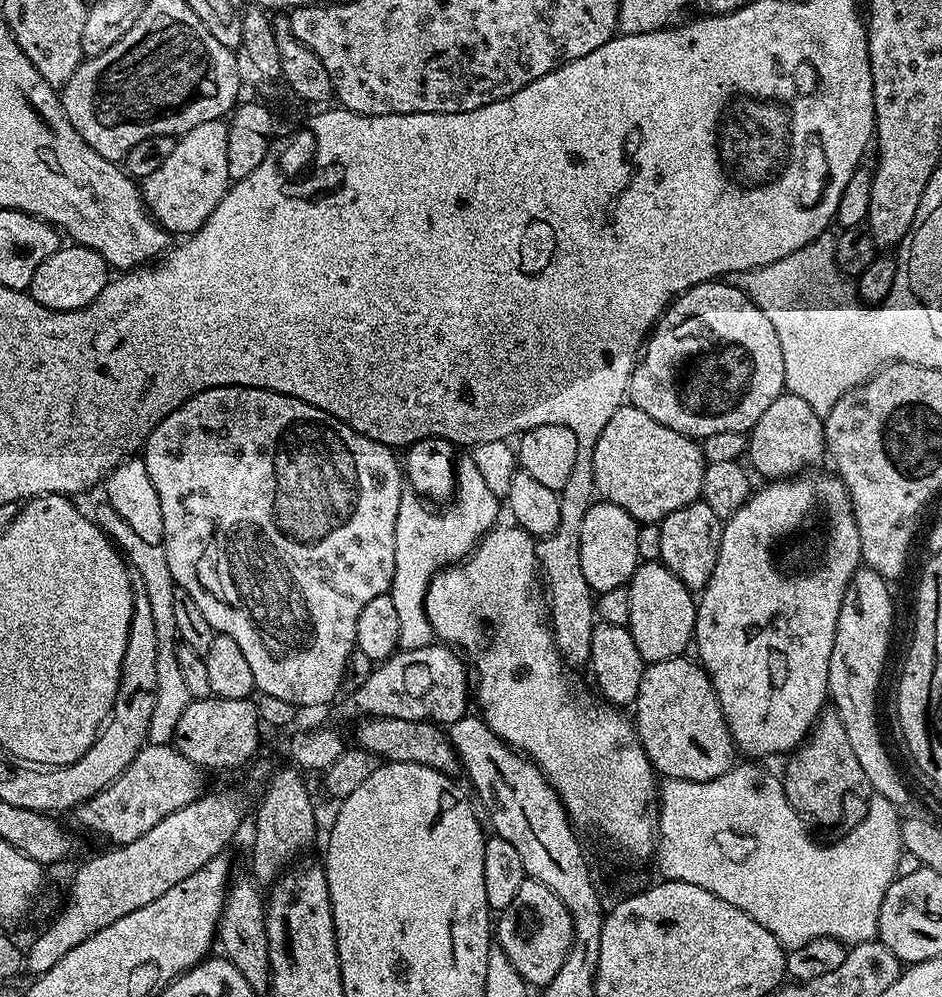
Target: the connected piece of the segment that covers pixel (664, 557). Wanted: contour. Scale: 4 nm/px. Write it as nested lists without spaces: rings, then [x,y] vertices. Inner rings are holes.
[[[697,502],[674,510],[674,514],[659,521],[659,526],[662,534],[659,563],[666,565],[687,588],[707,588],[718,562],[722,518],[708,504]]]

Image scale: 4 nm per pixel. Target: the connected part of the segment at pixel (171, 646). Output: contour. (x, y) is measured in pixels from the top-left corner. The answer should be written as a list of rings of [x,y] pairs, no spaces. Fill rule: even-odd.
[[[100,502],[96,509],[90,512],[96,525],[103,532],[108,533],[108,539],[116,545],[121,556],[124,557],[129,569],[138,577],[139,587],[146,590],[146,598],[150,598],[150,614],[154,617],[154,631],[158,633],[158,686],[154,698],[154,714],[150,718],[148,743],[172,744],[176,738],[178,722],[186,706],[193,700],[190,690],[186,690],[186,678],[182,678],[182,669],[178,667],[176,657],[176,622],[174,618],[174,594],[176,583],[170,574],[170,565],[166,563],[163,544],[145,542],[107,502]],[[140,575],[140,580],[139,576]]]

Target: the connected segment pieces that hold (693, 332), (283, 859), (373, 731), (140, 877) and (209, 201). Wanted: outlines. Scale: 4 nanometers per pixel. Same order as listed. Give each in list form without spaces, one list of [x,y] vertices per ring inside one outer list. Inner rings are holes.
[[[709,282],[683,292],[664,309],[632,371],[628,396],[630,403],[646,410],[654,422],[662,422],[662,426],[670,426],[684,436],[703,438],[727,431],[747,433],[785,390],[782,346],[770,318],[736,285]]]
[[[295,766],[280,768],[267,777],[268,789],[264,792],[264,801],[256,812],[256,841],[252,844],[252,872],[261,885],[271,885],[280,876],[285,866],[303,848],[312,844],[316,836],[316,812],[312,809],[312,800],[308,797],[308,788],[304,785],[305,773]]]
[[[370,716],[359,721],[355,743],[373,752],[381,761],[394,764],[417,764],[433,768],[455,777],[461,771],[460,757],[448,741],[448,733],[441,725],[429,720],[411,721],[407,718]],[[457,772],[457,773],[456,773]]]
[[[220,792],[213,796],[204,794],[199,800],[174,810],[174,814],[166,814],[166,818],[146,830],[142,838],[109,847],[109,852],[90,857],[73,874],[68,901],[56,921],[26,948],[23,971],[29,972],[32,978],[46,974],[46,970],[62,962],[62,957],[70,954],[78,942],[86,942],[86,938],[98,934],[98,930],[110,926],[110,922],[118,922],[118,918],[162,898],[170,886],[178,886],[182,878],[190,878],[194,870],[202,870],[210,858],[225,851],[224,847],[235,838],[247,812],[248,800],[240,792],[229,796]]]
[[[223,119],[202,122],[202,126],[194,126],[194,130],[179,137],[174,154],[170,154],[160,169],[154,170],[154,174],[142,182],[148,215],[161,224],[165,232],[194,233],[208,221],[210,214],[214,214],[218,202],[222,202],[230,187],[226,162],[227,141],[228,126]]]

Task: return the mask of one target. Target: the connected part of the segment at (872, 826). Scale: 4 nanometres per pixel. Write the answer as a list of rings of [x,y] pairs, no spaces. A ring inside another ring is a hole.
[[[744,763],[748,764],[742,765],[741,768],[739,766],[733,767],[726,774],[722,774],[710,782],[665,779],[659,785],[660,826],[658,829],[658,843],[654,848],[654,861],[656,860],[661,872],[659,875],[666,880],[690,882],[694,886],[702,886],[702,890],[710,890],[710,894],[718,894],[718,898],[730,902],[730,906],[738,906],[738,910],[750,914],[750,918],[754,918],[754,922],[758,922],[758,926],[766,926],[766,930],[770,930],[770,934],[774,934],[774,938],[778,938],[778,942],[788,950],[802,946],[819,936],[828,936],[832,940],[841,940],[845,946],[877,939],[878,914],[882,910],[882,898],[886,898],[886,890],[897,877],[896,867],[902,851],[900,842],[900,821],[902,816],[901,813],[896,813],[899,812],[897,805],[891,804],[886,798],[873,795],[867,801],[867,803],[869,802],[868,813],[841,840],[836,840],[833,844],[815,844],[812,841],[811,834],[808,833],[807,826],[809,827],[809,825],[806,823],[805,817],[796,812],[794,806],[790,806],[790,802],[786,798],[783,779],[777,773],[775,776],[774,773],[767,772],[764,768],[759,768],[756,765],[759,763]]]

